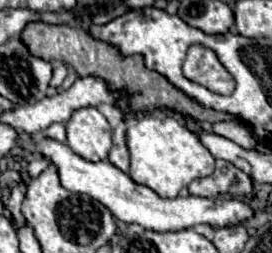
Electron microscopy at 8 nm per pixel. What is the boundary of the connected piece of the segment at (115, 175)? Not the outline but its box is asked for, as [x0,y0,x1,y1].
[35,135,253,231]

